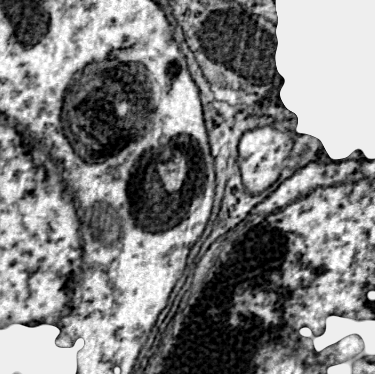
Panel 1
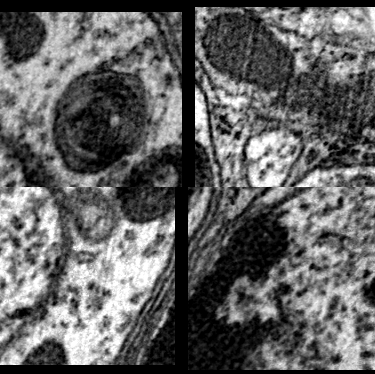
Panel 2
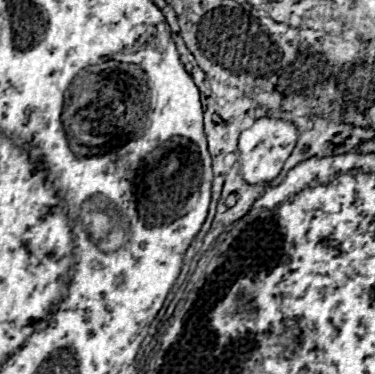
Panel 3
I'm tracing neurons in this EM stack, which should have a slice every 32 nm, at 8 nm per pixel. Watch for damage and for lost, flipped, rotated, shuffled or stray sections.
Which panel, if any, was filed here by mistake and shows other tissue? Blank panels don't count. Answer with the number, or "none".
none

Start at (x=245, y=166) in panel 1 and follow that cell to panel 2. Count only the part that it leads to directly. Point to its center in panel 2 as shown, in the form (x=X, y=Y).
(x=270, y=158)

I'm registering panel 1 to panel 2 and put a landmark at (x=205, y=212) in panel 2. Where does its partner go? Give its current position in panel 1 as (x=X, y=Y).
(x=206, y=217)

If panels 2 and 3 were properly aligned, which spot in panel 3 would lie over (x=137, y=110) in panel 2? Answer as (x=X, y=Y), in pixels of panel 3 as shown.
(x=143, y=99)

